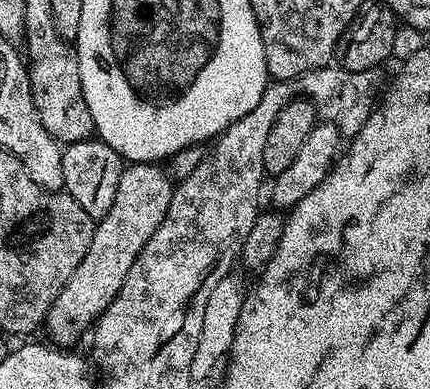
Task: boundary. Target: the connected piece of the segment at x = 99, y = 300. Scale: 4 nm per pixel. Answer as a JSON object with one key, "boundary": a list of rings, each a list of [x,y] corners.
{"boundary":[[[129,163],[119,177],[119,189],[115,189],[115,201],[111,201],[111,209],[99,220],[96,220],[91,249],[87,249],[87,257],[79,261],[75,273],[63,285],[59,297],[51,305],[43,327],[49,330],[54,344],[62,349],[72,348],[72,343],[81,339],[81,334],[88,332],[96,324],[97,319],[115,301],[115,297],[123,289],[123,281],[127,273],[131,273],[131,265],[135,265],[135,257],[151,241],[151,233],[159,229],[163,217],[167,217],[167,205],[171,205],[171,197],[175,183],[168,170],[157,163]]]}

